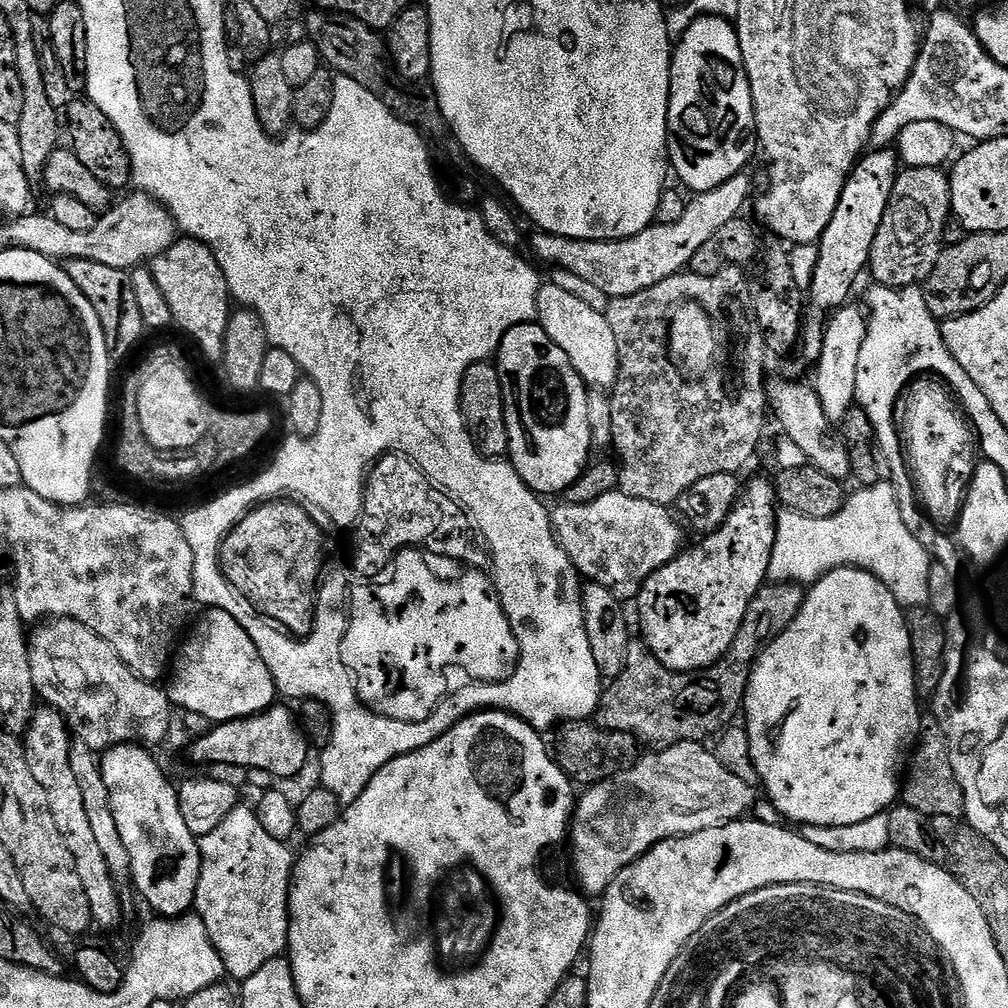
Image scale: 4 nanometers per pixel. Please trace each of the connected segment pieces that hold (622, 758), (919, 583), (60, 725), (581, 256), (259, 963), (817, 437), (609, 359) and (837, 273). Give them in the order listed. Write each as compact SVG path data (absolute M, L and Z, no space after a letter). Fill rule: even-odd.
M591 719L566 720L555 729L556 756L555 763L568 775L569 781L580 786L591 786L614 778L630 770L640 761L642 755L641 741L625 732L611 732L601 728Z
M881 482L872 485L869 488L861 487L859 489L860 496L851 497L850 502L844 503L842 510L838 510L838 514L834 514L829 520L810 520L807 518L788 518L785 522L777 523L776 526L776 545L772 551L770 558L770 566L768 567L768 580L772 582L791 582L801 586L811 586L816 581L821 580L827 572L832 572L836 568L860 568L863 572L868 572L874 578L878 578L890 590L890 594L894 594L896 601L900 603L905 609L922 608L929 603L928 599L932 596L932 564L934 568L933 557L924 549L922 542L918 542L918 538L914 538L914 534L910 534L910 530L906 526L906 522L902 518L902 510L900 503L896 497L896 490L891 483Z
M40 706L32 713L32 721L22 734L26 766L30 766L30 774L38 781L38 786L46 790L46 802L50 806L50 814L54 817L54 826L58 826L58 834L62 834L62 842L66 842L66 850L70 850L70 858L74 858L74 866L78 870L78 879L82 881L82 890L86 890L86 902L90 902L92 923L98 929L116 928L120 924L120 894L116 890L117 877L113 876L110 866L106 866L106 857L102 854L94 834L90 830L90 818L86 814L86 805L82 803L82 790L78 787L78 778L74 778L74 769L70 767L73 737L70 735L64 715L56 708Z
M747 171L739 172L734 178L730 178L722 186L718 186L709 192L695 193L685 203L684 213L678 222L669 224L652 223L649 228L634 234L630 238L621 240L579 240L578 238L566 238L555 236L549 232L537 231L532 240L532 252L544 264L549 264L549 269L576 274L585 282L590 282L596 289L602 290L609 298L617 296L629 296L638 294L642 290L650 290L650 286L658 286L658 282L666 282L666 278L679 276L691 265L694 254L702 247L716 231L722 230L726 222L737 219L747 202L748 196L753 195L752 176Z
M238 806L230 814L226 814L226 818L222 822L222 826L218 826L218 830L210 830L210 834L199 837L200 877L198 878L196 898L194 901L195 915L202 918L202 922L206 928L206 934L210 936L210 942L214 946L214 950L220 955L225 973L229 977L233 976L236 982L243 982L250 978L252 974L257 973L266 962L285 955L288 946L288 891L292 888L292 870L294 867L294 852L292 856L291 850L288 849L290 848L289 845L275 838L270 838L270 835L262 830L255 811L251 807L244 807Z
M769 379L766 384L766 404L771 415L773 412L780 423L779 431L790 438L793 449L797 453L800 451L811 467L822 470L822 474L830 474L830 478L841 482L851 477L847 446L834 431L834 425L826 418L815 387L811 383L795 384L792 380Z
M544 282L541 283L536 295L536 314L540 327L546 330L546 334L550 334L550 338L555 344L562 346L562 350L566 350L566 358L570 358L570 366L574 366L574 370L578 370L584 383L596 390L611 389L612 385L616 383L618 374L618 346L614 346L614 333L611 332L610 322L606 322L603 313L598 310L590 310L590 306L586 306L586 302L574 298L569 292L561 290L550 282Z
M872 150L857 160L856 167L852 169L842 190L842 198L838 198L834 218L830 218L830 226L826 226L818 241L820 257L818 266L814 266L810 289L811 307L813 304L828 314L849 303L851 296L848 295L851 294L856 279L865 275L870 250L874 246L874 234L878 234L878 226L882 226L882 214L886 214L897 175L898 156L895 151Z

